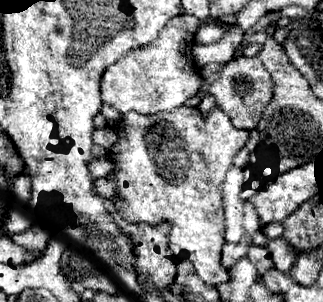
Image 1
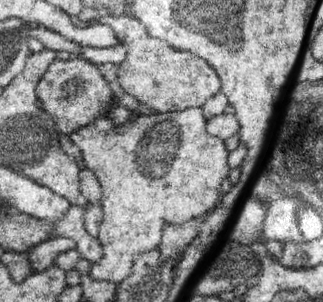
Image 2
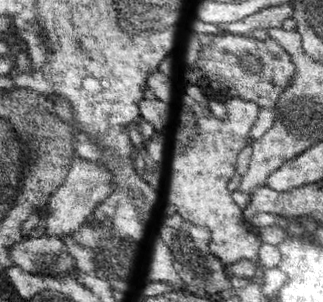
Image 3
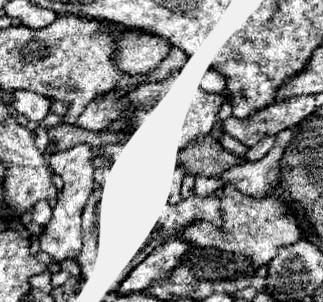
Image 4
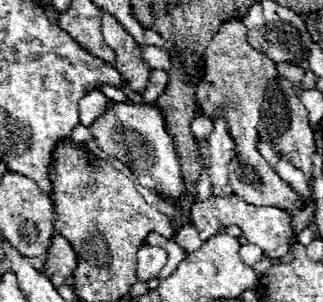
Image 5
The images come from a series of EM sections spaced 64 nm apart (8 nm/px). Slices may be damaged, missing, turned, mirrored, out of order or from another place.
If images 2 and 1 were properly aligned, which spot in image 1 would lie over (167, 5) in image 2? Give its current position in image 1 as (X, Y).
(142, 10)

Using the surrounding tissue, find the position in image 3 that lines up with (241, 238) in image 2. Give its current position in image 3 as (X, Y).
(106, 243)

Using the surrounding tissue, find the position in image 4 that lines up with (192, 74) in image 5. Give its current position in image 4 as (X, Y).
(243, 178)

